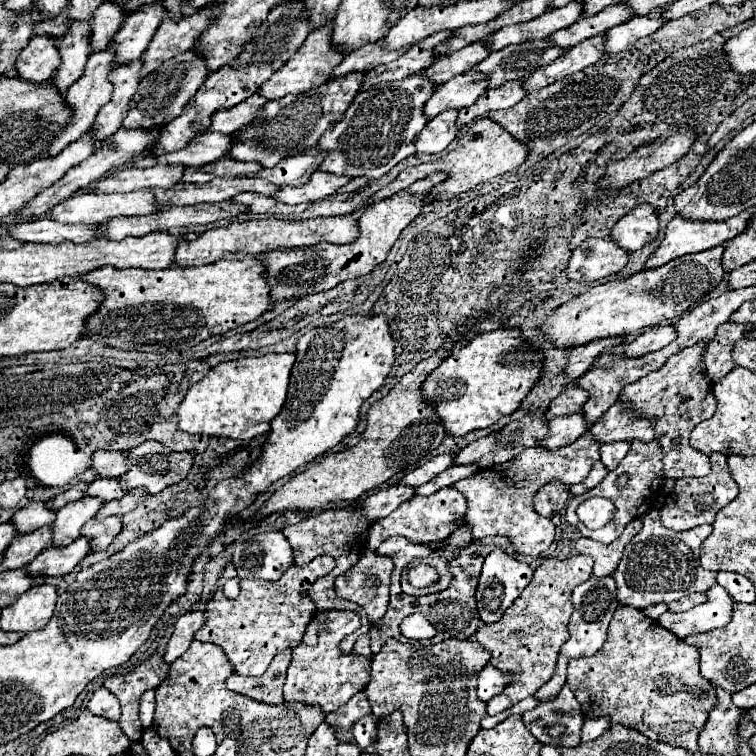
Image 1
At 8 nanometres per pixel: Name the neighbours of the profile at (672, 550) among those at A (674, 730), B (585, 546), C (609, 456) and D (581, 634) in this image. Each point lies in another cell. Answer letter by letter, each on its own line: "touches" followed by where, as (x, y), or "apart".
A: touches (631, 606)
B: touches (626, 544)
C: apart
D: touches (615, 589)

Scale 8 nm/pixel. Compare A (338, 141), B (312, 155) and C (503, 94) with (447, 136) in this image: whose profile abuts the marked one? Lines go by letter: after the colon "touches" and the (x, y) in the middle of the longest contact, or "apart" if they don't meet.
A: touches (418, 135)
B: apart
C: touches (455, 120)

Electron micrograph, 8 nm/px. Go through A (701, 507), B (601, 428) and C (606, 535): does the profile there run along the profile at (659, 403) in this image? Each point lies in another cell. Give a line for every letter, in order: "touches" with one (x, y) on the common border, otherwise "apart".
A: touches (701, 476)
B: touches (639, 417)
C: touches (661, 455)

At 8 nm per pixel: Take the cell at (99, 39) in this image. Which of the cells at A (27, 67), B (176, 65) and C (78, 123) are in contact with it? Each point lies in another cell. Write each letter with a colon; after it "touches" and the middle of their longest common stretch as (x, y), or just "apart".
A: apart
B: apart
C: touches (103, 48)

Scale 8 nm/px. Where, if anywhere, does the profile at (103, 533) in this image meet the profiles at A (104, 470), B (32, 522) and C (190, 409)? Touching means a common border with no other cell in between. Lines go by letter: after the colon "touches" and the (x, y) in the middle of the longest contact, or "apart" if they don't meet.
A: apart
B: apart
C: apart

